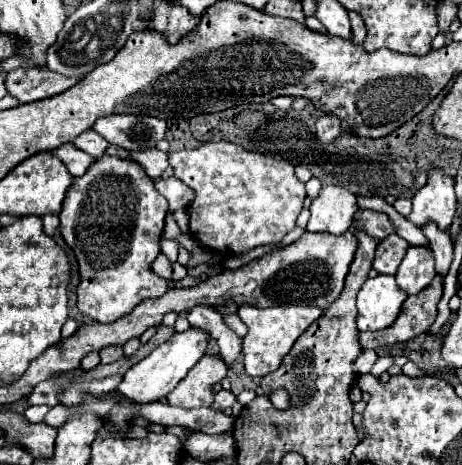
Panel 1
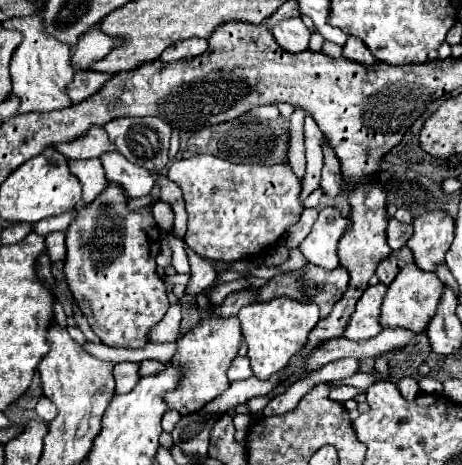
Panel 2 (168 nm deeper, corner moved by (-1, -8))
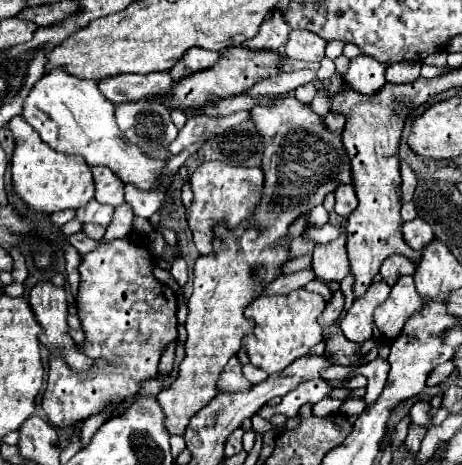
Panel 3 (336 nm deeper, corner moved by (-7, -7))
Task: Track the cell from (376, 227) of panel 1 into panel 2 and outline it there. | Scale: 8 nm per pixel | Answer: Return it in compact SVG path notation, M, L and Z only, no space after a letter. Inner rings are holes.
M390 218L390 220L388 220L388 228L386 228L388 246L390 246L392 250L402 248L402 246L406 244L406 240L410 238L410 232L412 232L410 224L402 224L402 222L398 222L396 218Z

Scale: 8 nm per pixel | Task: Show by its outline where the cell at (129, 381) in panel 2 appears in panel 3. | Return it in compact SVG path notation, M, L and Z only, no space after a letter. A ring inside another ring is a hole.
M104 411L104 413L100 413L100 415L94 415L94 417L90 417L88 421L84 421L82 423L82 435L80 435L80 443L82 443L82 449L90 443L90 439L92 439L92 435L98 431L98 427L108 419L108 415L110 415L112 411Z

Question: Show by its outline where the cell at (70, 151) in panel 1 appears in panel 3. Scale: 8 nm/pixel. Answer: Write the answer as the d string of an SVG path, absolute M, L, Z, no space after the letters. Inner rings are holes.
M94 167L94 181L96 181L96 201L98 203L106 203L106 205L122 205L124 201L124 183L120 183L120 179L116 179L116 175L112 175L112 171L108 171L108 167Z

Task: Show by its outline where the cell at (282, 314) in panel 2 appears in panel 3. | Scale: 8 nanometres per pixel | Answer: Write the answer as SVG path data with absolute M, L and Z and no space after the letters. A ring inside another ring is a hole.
M298 289L288 295L262 295L252 301L244 315L254 319L254 329L242 339L242 345L250 357L250 363L268 371L268 375L284 371L292 361L306 355L310 347L322 341L322 327L318 315L324 311L324 297L308 289Z

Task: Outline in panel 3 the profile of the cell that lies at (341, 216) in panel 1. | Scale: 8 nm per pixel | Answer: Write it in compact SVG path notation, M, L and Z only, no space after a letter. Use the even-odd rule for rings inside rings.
M344 233L326 245L316 245L312 269L322 283L340 283L350 273L350 261L346 255Z

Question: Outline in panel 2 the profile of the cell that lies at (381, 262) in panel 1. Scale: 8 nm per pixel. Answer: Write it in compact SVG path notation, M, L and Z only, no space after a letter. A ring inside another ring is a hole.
M402 246L400 250L394 250L390 256L386 256L386 258L378 264L376 276L380 278L382 284L388 286L388 284L396 278L396 274L398 274L406 264L410 264L410 262L412 262L412 252L410 252L410 248Z

